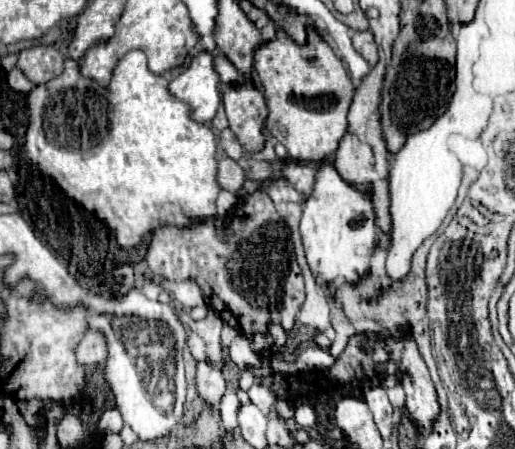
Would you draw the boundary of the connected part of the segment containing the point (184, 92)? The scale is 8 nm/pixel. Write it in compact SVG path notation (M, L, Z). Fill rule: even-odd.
M200 51L198 55L194 55L190 67L170 81L170 93L194 109L194 121L212 121L222 103L220 79L214 69L214 57L208 51Z

